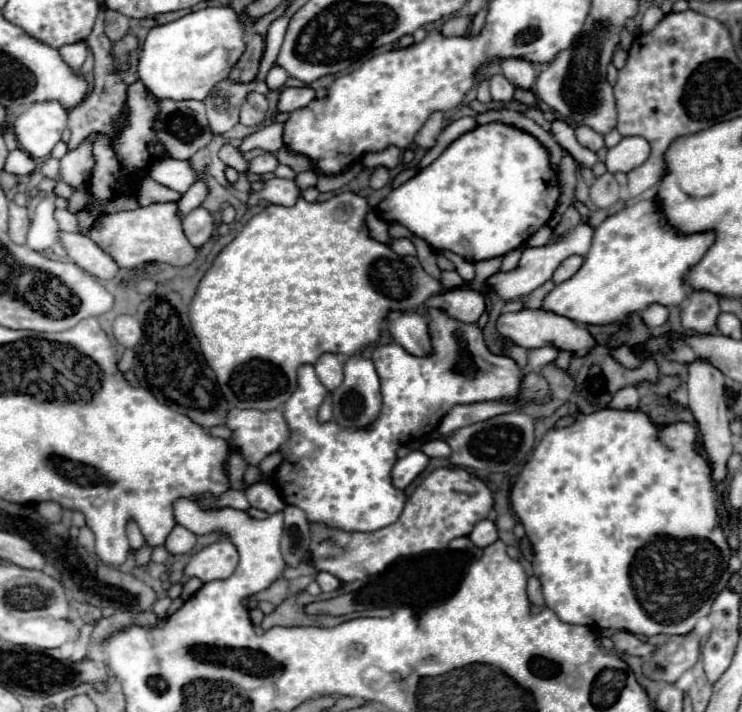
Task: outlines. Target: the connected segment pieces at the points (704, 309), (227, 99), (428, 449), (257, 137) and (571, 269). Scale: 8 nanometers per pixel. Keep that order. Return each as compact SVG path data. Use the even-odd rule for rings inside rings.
M692 290L688 294L686 306L680 310L680 322L686 330L694 330L696 334L716 334L716 320L718 320L720 308L718 308L718 296L708 290Z
M228 80L218 82L208 98L204 100L208 112L208 124L214 134L226 134L234 124L238 124L238 112L250 92L268 94L264 82L230 84Z
M430 440L430 442L424 442L420 446L420 450L430 456L430 458L448 458L450 456L450 446L444 442L444 440Z
M273 122L262 130L250 134L248 138L244 138L244 142L240 146L240 152L260 148L266 152L276 153L280 148L284 148L282 132L284 132L282 123Z
M570 256L570 258L566 258L566 260L556 268L556 272L554 272L554 276L552 276L554 284L560 284L560 282L572 278L572 276L578 272L578 268L582 266L582 262L584 262L582 256Z

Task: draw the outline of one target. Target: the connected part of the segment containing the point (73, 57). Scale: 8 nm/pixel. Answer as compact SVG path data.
M78 42L78 44L72 44L72 46L62 46L60 48L60 56L64 58L64 62L74 70L78 72L80 66L84 64L86 56L88 56L88 48L84 42Z

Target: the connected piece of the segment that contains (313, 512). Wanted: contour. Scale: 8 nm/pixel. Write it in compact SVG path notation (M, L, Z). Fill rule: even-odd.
M428 308L424 316L428 320L432 354L412 356L394 342L376 346L372 362L382 382L382 410L376 416L376 420L366 428L344 428L332 420L318 422L318 408L326 398L328 390L314 374L312 364L306 364L298 370L298 388L282 406L282 414L290 428L290 436L278 448L282 452L282 462L274 470L274 484L280 490L284 502L302 508L310 522L326 522L326 526L332 528L358 532L372 532L394 524L394 520L398 520L406 504L406 494L394 488L392 484L392 466L398 460L396 450L402 444L422 440L426 438L426 434L432 434L438 428L440 420L446 416L446 412L456 404L514 400L514 396L518 396L518 388L522 388L522 376L526 376L526 370L522 370L508 356L492 354L484 342L484 334L478 328L478 324L454 320L438 308Z

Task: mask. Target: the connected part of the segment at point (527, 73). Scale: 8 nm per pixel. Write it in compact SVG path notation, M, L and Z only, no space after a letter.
M520 58L504 60L502 62L502 72L514 86L518 86L522 90L532 90L536 74L534 74L534 68L532 68L530 62L520 60Z

